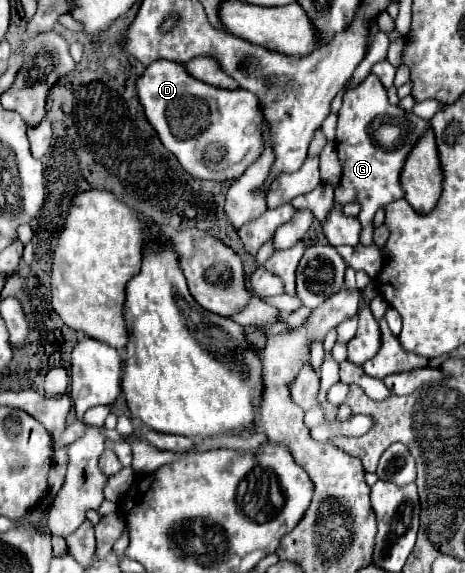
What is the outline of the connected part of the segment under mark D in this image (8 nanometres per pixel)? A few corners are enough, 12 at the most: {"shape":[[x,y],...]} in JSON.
{"shape":[[158,59],[136,79],[162,145],[196,179],[264,151],[258,97]]}

